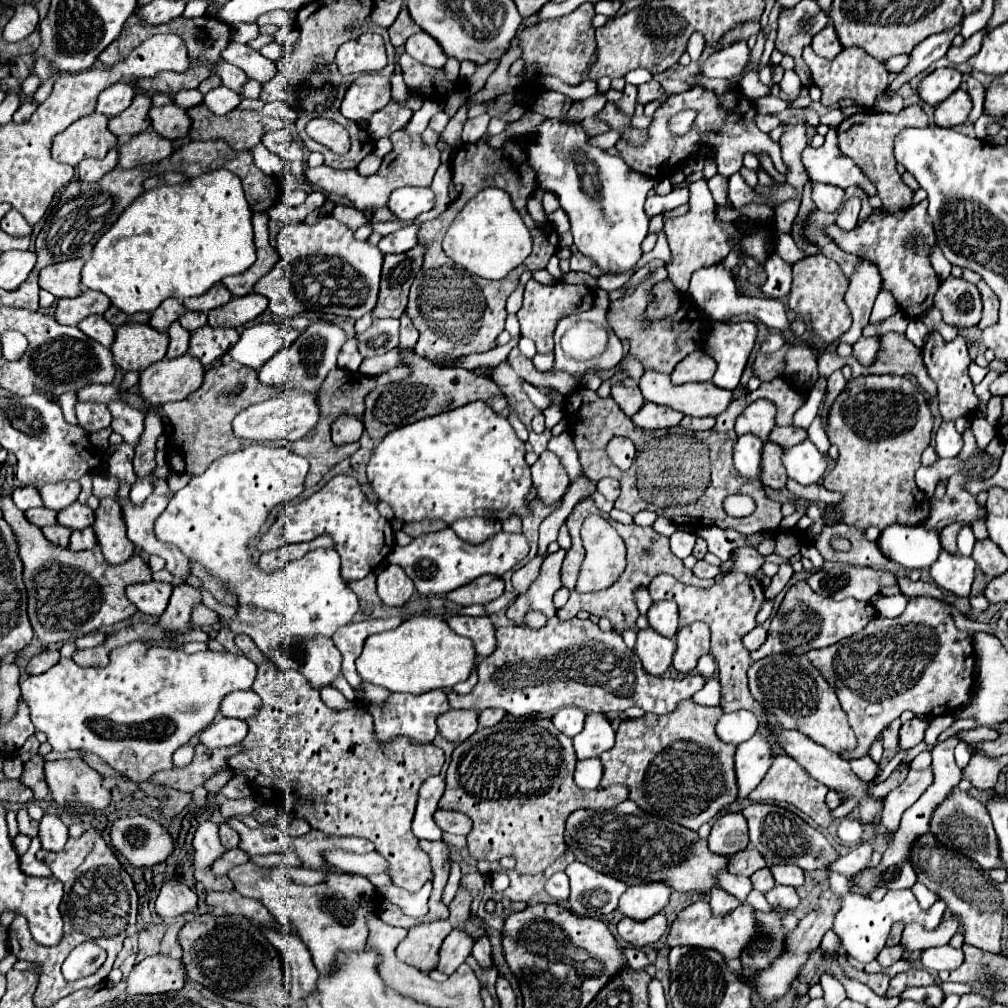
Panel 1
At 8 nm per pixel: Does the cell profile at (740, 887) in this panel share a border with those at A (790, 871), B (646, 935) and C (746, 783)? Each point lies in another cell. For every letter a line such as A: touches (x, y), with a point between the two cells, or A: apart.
A: apart
B: apart
C: apart

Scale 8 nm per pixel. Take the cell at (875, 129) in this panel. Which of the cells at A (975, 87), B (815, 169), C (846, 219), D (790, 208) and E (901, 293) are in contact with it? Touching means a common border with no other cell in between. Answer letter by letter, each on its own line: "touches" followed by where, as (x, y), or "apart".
A: apart
B: touches (855, 163)
C: apart
D: apart
E: touches (896, 211)

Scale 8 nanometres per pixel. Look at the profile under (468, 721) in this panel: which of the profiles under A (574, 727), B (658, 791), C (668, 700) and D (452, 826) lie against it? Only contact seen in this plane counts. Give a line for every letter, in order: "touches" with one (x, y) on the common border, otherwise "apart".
A: apart
B: apart
C: touches (465, 708)
D: apart

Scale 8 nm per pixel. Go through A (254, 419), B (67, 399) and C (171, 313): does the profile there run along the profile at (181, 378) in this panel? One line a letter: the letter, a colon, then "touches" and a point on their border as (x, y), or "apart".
A: apart
B: apart
C: apart

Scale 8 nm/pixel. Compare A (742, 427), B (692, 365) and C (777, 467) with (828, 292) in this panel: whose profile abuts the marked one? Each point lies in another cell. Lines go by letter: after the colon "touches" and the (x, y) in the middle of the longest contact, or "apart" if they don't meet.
A: apart
B: apart
C: apart

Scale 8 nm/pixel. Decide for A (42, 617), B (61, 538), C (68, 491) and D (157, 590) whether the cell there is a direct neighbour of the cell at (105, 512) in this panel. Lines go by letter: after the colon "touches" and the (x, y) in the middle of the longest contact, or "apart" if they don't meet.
A: touches (112, 563)
B: apart
C: apart
D: apart

